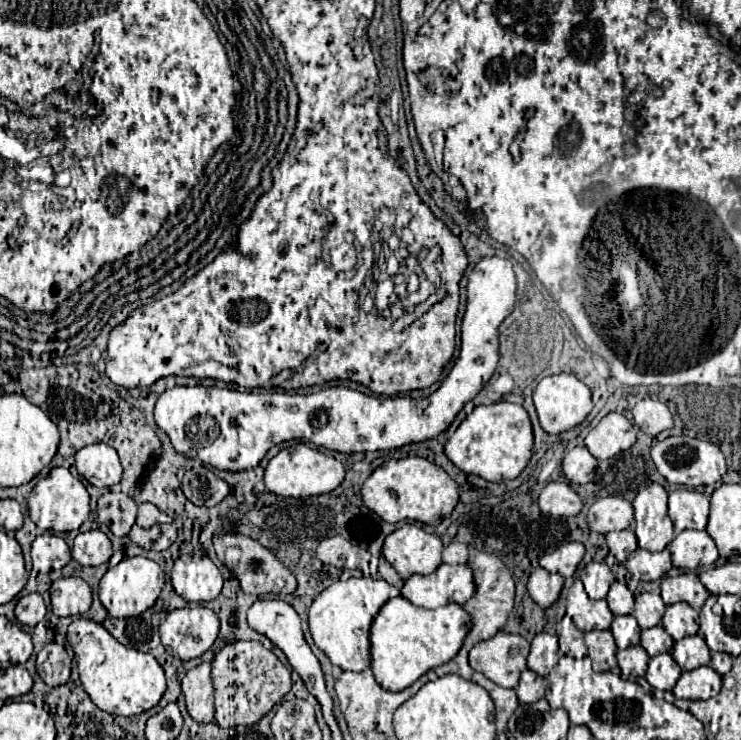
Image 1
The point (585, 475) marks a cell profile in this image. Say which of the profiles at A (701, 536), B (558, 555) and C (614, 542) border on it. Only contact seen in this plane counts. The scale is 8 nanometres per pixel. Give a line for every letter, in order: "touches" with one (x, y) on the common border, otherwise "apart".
A: apart
B: apart
C: apart

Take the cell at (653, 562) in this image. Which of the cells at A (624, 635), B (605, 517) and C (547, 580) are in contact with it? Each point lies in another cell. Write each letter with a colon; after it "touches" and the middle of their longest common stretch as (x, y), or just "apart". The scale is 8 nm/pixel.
A: apart
B: apart
C: apart

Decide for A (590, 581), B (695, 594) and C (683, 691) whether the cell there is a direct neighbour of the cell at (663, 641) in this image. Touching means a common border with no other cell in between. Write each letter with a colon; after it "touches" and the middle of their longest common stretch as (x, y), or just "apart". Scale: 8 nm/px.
A: apart
B: apart
C: apart

